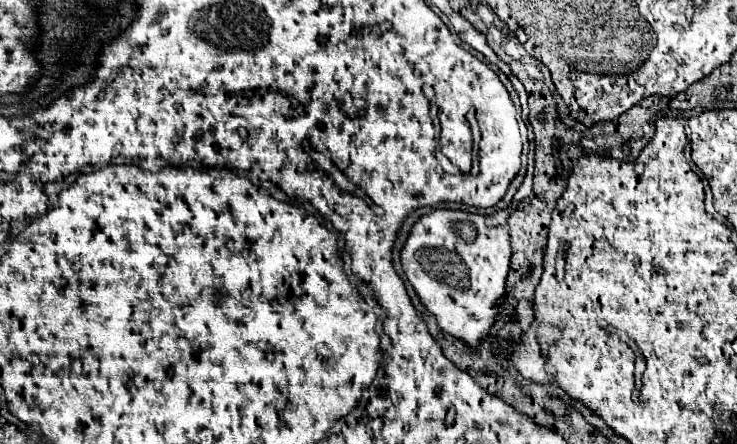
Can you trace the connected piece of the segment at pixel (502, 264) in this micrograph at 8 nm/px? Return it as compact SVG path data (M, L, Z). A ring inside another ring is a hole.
M529 162L527 176L517 190L509 208L495 212L493 216L453 212L453 210L433 210L425 214L411 230L409 240L401 250L403 270L419 294L425 308L435 314L437 324L443 332L451 334L457 340L463 340L467 346L477 348L495 324L495 302L505 292L505 280L511 264L511 240L507 218L515 206L533 192L533 162ZM457 222L471 222L477 228L477 238L465 242L455 234L453 226Z

